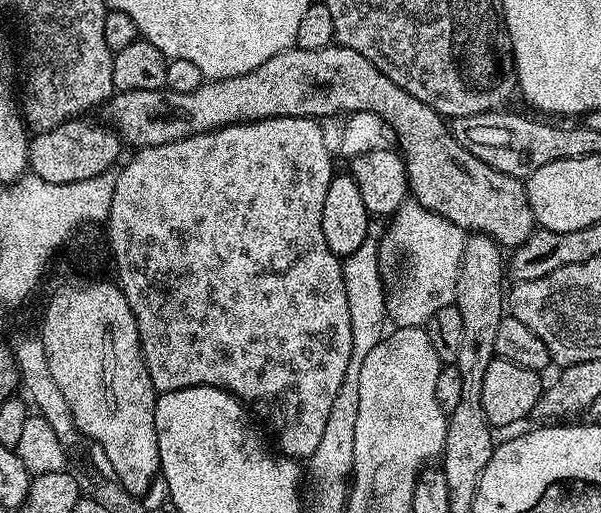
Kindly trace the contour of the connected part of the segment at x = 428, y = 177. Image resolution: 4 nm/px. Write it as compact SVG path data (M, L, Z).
M334 44L318 50L284 50L267 64L259 64L251 72L243 76L218 78L202 82L195 92L175 92L168 88L151 92L117 92L108 102L104 103L104 121L112 126L126 143L133 148L142 146L158 146L171 144L180 138L192 138L194 134L205 134L209 130L217 130L220 126L234 126L236 122L257 122L263 118L316 118L326 120L332 114L348 116L354 110L375 112L391 124L397 137L399 153L405 160L405 171L409 181L409 193L423 208L429 209L439 216L446 217L451 223L466 232L486 234L502 248L521 246L535 229L531 204L527 200L525 182L515 176L507 176L507 172L499 172L491 168L491 164L483 164L479 156L471 156L459 140L453 138L453 131L435 108L423 104L423 100L415 100L411 92L403 92L395 80L383 76L367 56L359 56L355 48L347 48Z

